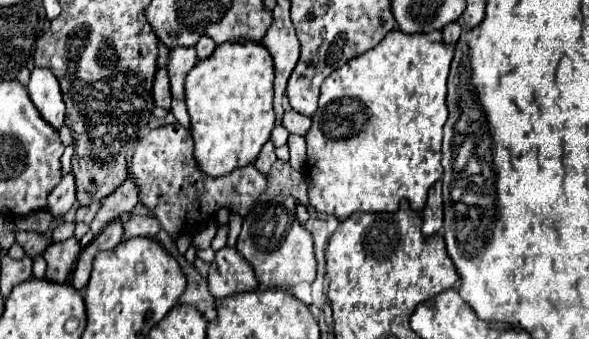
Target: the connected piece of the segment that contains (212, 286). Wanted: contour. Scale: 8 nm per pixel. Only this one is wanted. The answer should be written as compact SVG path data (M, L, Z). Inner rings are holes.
M224 247L216 251L216 259L208 269L208 291L214 299L224 299L236 293L254 291L258 287L252 267L236 249Z

